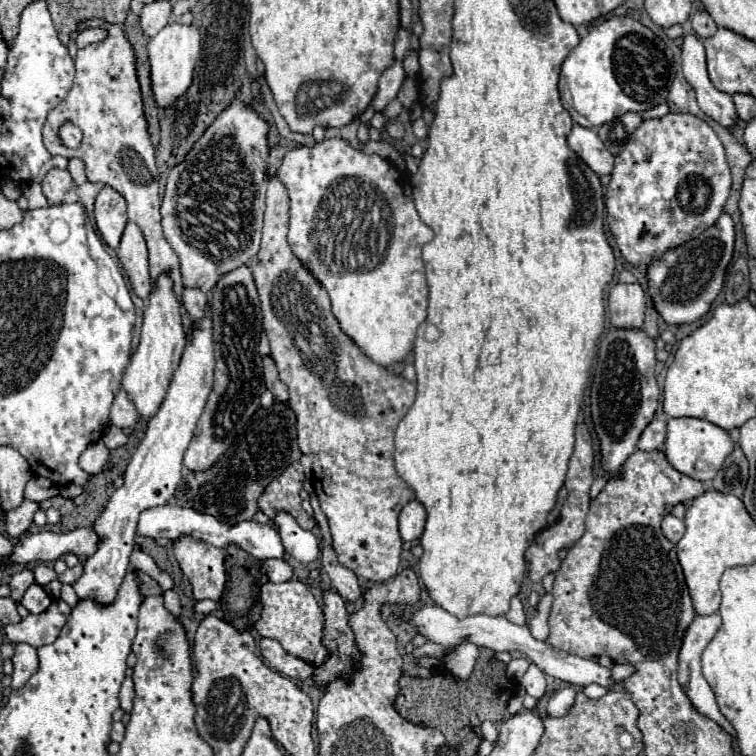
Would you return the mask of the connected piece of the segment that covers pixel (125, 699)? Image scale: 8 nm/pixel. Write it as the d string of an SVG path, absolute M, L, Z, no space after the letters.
M127 677L127 679L123 681L121 693L119 693L119 701L121 701L121 707L123 707L123 711L131 711L131 707L133 707L133 697L135 697L133 679L131 679L131 677Z

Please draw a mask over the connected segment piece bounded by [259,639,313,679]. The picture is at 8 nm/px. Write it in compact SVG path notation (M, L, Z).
M261 639L259 647L261 647L261 653L263 653L263 659L271 667L275 667L279 673L283 673L283 675L287 675L291 679L307 679L307 677L311 677L313 667L309 663L289 655L281 647L279 641L275 641L275 639Z

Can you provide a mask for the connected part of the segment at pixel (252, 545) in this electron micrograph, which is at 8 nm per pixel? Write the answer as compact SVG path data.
M161 505L161 507L151 507L145 509L139 517L137 523L137 535L141 537L167 537L167 539L177 539L181 535L193 535L197 539L203 539L215 547L229 547L237 545L243 551L251 553L253 557L265 561L265 559L283 559L285 557L285 547L281 543L279 531L271 523L257 523L257 521L237 521L237 523L225 523L219 521L213 515L207 513L197 513L193 507L179 507L179 505Z

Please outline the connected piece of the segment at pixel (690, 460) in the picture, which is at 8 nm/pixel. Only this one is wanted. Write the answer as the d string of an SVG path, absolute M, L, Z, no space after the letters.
M679 417L679 419L669 419L667 421L667 439L663 453L671 467L675 467L679 473L697 479L697 481L711 481L715 473L721 469L723 461L731 455L733 451L733 441L729 433L709 421L703 419L693 419L693 417Z

